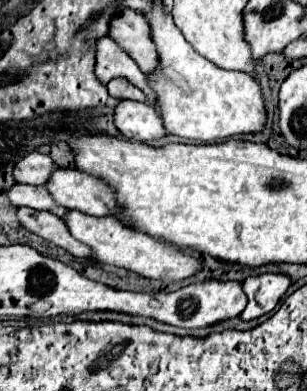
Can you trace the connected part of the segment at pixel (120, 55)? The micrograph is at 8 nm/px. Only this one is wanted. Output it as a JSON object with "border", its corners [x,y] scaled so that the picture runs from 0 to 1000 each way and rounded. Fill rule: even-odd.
{"border":[[[332,92],[313,107],[313,179],[306,184],[332,215],[352,215],[378,194],[417,199],[430,215],[463,225],[489,266],[502,266],[502,235],[482,225],[476,194],[463,189],[450,164],[352,92]]]}

